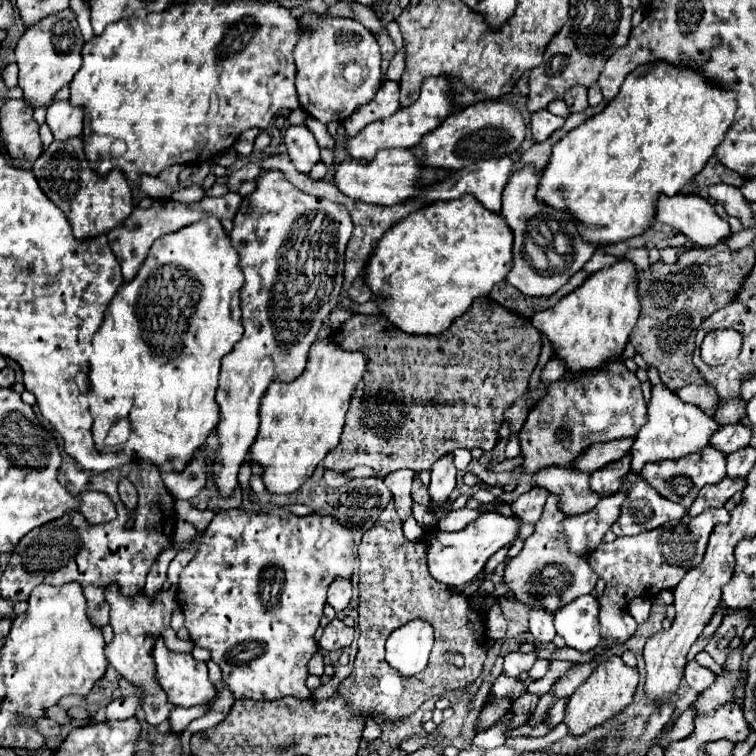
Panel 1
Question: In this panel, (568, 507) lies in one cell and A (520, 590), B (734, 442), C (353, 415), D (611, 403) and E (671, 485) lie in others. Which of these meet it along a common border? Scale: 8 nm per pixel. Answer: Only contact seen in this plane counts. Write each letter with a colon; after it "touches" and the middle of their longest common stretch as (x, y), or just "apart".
A: touches (558, 503)
B: apart
C: apart
D: touches (546, 466)
E: apart

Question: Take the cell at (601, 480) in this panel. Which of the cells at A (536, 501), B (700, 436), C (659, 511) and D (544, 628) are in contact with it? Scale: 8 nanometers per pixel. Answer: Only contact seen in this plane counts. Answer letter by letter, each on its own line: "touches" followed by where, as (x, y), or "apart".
A: apart
B: touches (631, 461)
C: touches (621, 478)
D: apart

